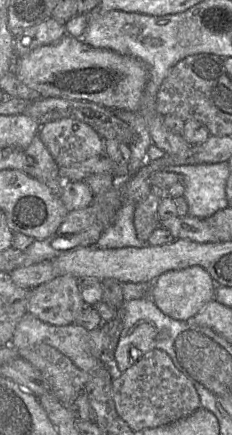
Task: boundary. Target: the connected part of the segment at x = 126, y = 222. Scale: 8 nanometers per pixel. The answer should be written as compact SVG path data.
M124 198L124 203L118 210L113 223L102 233L94 247L98 249L117 249L123 247L141 248L148 245L136 235L134 227L135 206L131 200Z

